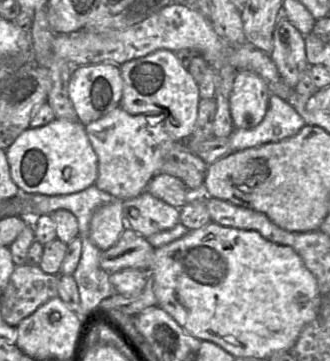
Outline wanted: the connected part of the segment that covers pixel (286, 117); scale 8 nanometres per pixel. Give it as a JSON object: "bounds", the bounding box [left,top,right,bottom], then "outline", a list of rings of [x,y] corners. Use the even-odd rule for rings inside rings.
{"bounds":[230,95,305,152],"outline":[[[271,95],[263,120],[252,129],[235,129],[230,135],[230,152],[278,142],[296,135],[305,121],[286,101]]]}

